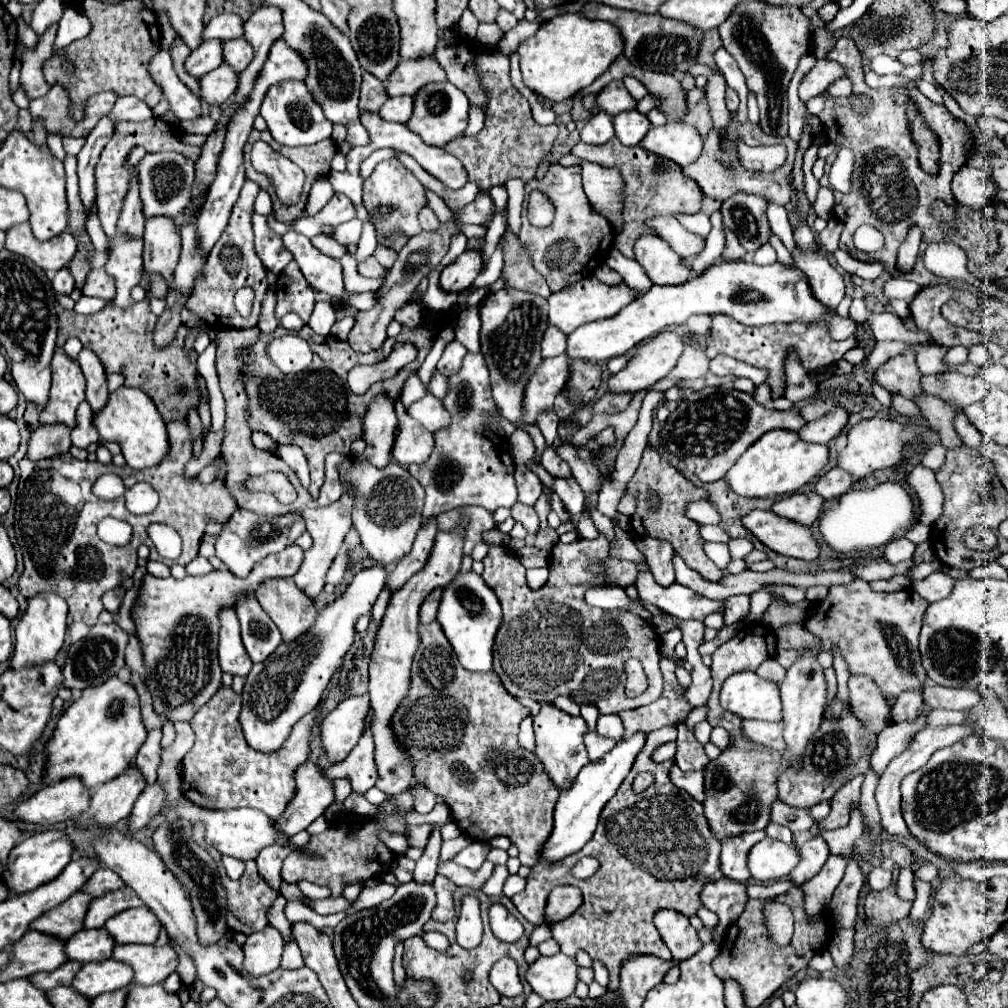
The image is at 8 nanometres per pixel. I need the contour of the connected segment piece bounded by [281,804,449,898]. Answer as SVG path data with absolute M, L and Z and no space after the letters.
M437 804L431 814L419 814L419 812L377 812L365 822L359 822L355 828L349 828L347 822L333 822L325 832L311 836L305 848L309 852L315 852L315 860L309 856L299 856L299 852L293 852L285 858L283 868L281 868L281 878L285 882L299 882L299 880L309 880L319 886L327 886L331 890L331 898L341 896L343 888L349 884L359 884L363 886L369 878L381 876L391 870L395 864L395 852L385 846L385 842L379 838L379 830L389 830L393 834L407 836L405 826L407 824L423 824L423 822L447 822L449 820L449 808L445 804Z

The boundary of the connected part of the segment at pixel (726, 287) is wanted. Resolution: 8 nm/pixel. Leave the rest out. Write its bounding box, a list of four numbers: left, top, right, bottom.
[565,262,859,362]

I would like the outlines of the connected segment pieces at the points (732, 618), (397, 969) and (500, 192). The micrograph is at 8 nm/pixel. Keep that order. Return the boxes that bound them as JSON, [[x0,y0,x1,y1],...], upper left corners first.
[[725,596,749,624],[393,942,407,987],[489,186,508,216]]

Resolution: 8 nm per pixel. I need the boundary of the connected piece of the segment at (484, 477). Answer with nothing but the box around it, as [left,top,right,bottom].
[409,352,517,526]

